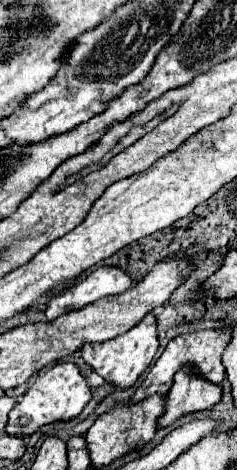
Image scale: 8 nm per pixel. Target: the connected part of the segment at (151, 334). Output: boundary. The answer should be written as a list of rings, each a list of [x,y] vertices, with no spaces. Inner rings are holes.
[[[148,314],[140,324],[136,324],[132,330],[128,330],[126,334],[122,334],[118,338],[112,338],[102,344],[84,344],[84,348],[82,348],[82,356],[84,356],[86,364],[92,366],[92,370],[98,372],[108,384],[112,384],[114,388],[120,388],[120,390],[126,390],[136,384],[138,376],[150,366],[156,352],[158,352],[156,318],[152,314]]]

